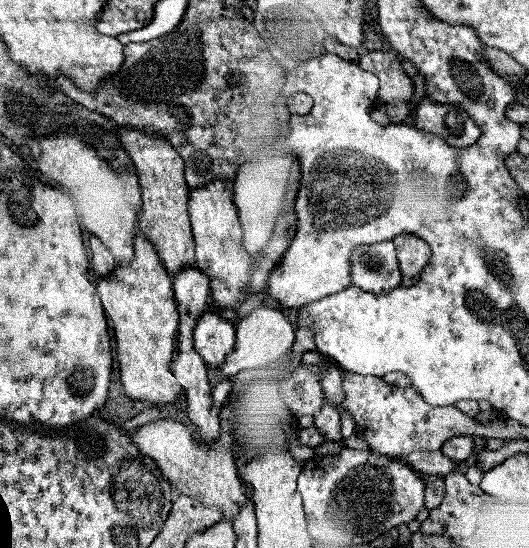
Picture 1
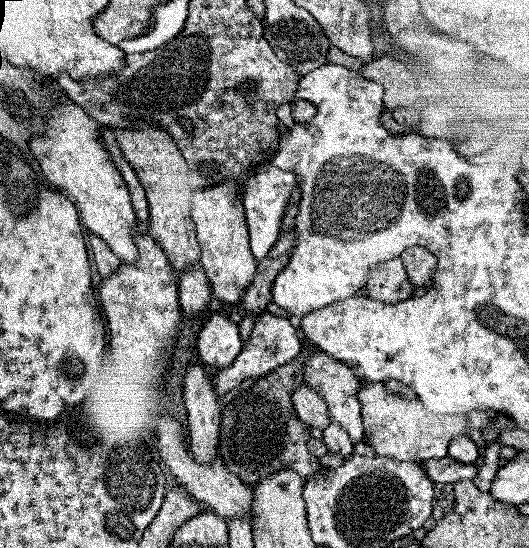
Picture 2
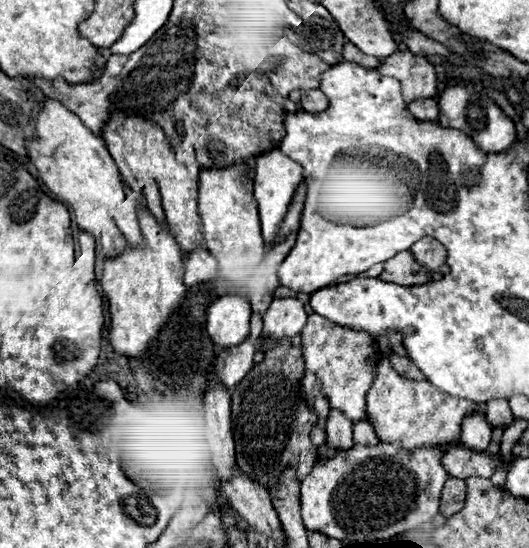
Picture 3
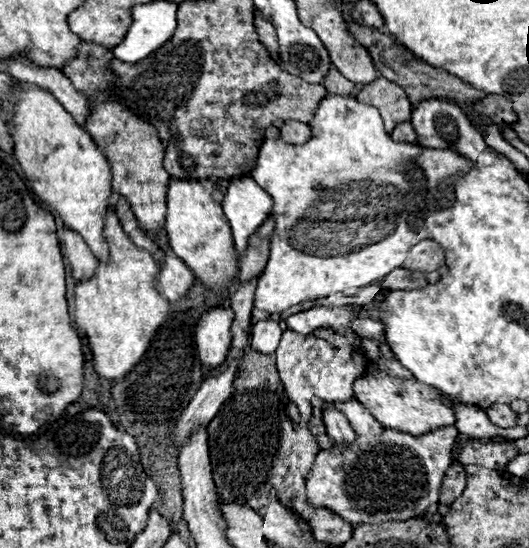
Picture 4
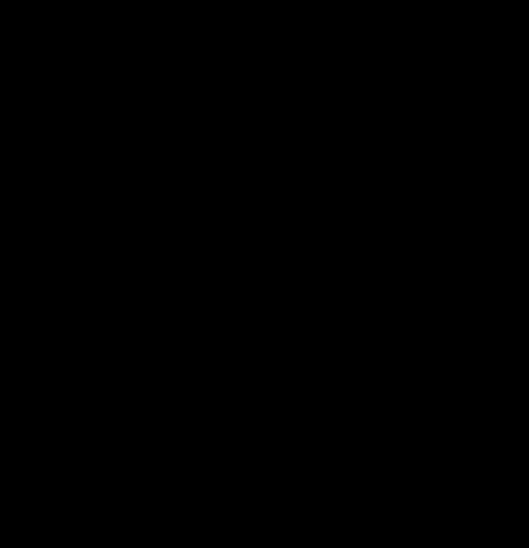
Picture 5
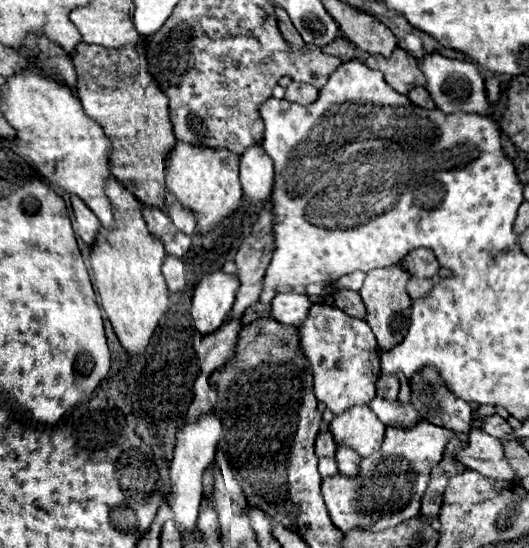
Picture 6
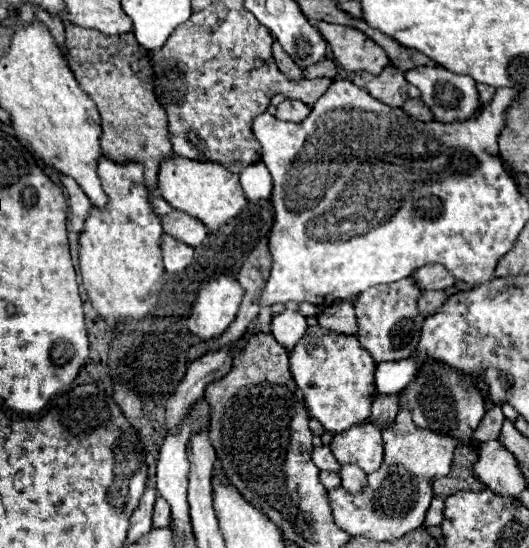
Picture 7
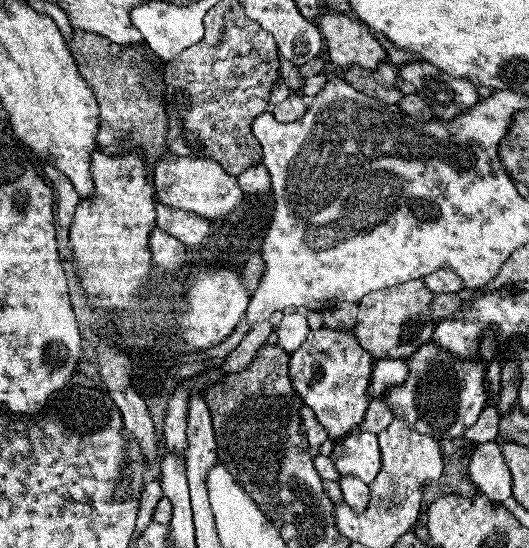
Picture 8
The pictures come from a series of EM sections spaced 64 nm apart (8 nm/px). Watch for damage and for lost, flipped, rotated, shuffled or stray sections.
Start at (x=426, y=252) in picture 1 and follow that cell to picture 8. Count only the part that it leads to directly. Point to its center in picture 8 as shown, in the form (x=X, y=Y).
(x=443, y=281)

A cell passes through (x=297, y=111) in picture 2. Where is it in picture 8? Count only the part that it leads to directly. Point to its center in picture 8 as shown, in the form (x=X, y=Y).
(x=293, y=109)

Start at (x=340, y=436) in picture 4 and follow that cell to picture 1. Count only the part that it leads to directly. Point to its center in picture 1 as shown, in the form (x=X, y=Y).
(x=327, y=421)

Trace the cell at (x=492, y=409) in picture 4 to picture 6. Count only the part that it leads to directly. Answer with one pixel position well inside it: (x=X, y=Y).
(x=496, y=426)

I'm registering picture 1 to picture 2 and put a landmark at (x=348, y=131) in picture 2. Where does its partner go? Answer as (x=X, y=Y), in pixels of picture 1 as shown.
(x=341, y=122)

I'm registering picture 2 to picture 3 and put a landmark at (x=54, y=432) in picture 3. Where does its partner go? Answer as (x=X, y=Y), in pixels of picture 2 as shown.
(x=51, y=448)

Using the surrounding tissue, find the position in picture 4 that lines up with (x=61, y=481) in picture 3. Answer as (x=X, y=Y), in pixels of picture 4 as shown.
(x=46, y=507)

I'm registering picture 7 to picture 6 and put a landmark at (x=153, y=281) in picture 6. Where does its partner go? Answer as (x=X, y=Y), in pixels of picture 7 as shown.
(x=150, y=267)

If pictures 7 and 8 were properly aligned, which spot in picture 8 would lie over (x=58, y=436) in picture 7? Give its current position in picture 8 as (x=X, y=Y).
(x=61, y=438)

